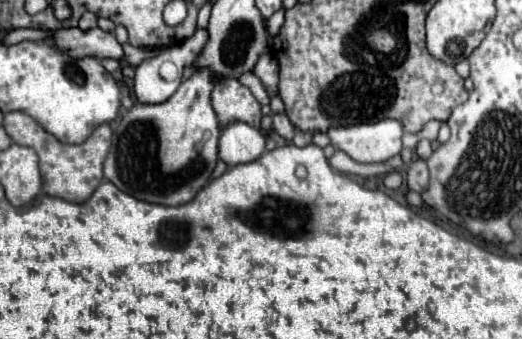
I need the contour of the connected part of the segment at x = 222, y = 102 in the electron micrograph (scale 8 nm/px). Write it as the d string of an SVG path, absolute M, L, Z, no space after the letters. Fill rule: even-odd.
M238 79L218 81L214 87L214 111L218 113L220 127L228 127L236 121L248 123L250 127L260 129L262 121L262 107L256 97L244 87Z

